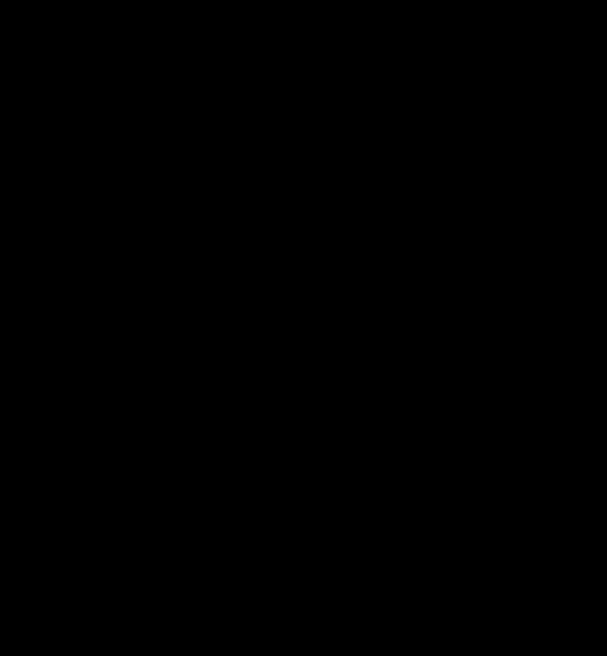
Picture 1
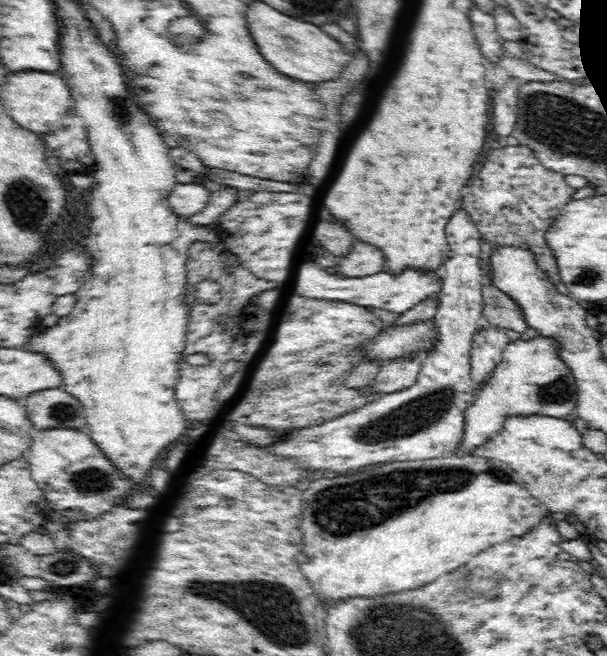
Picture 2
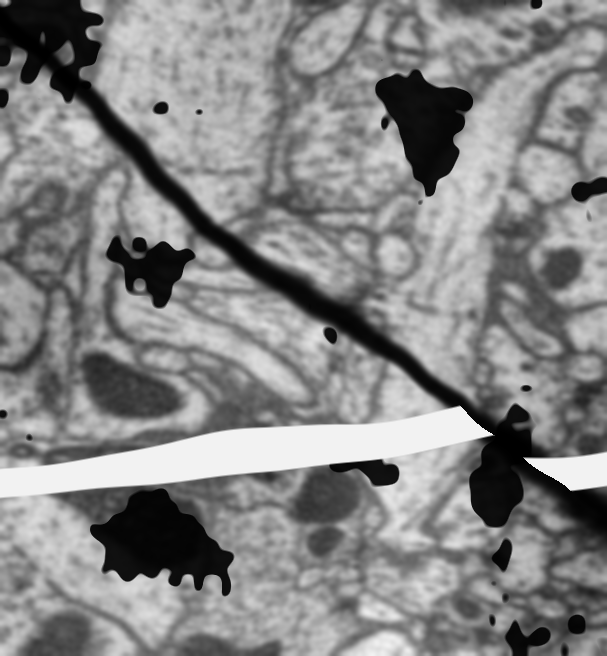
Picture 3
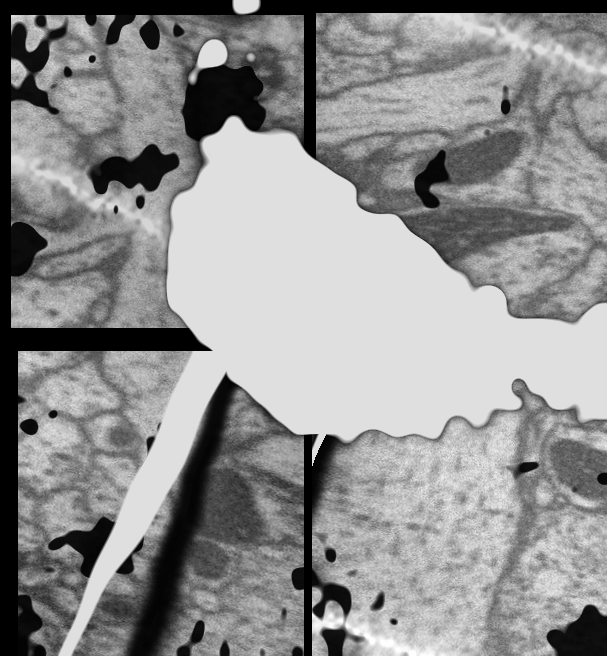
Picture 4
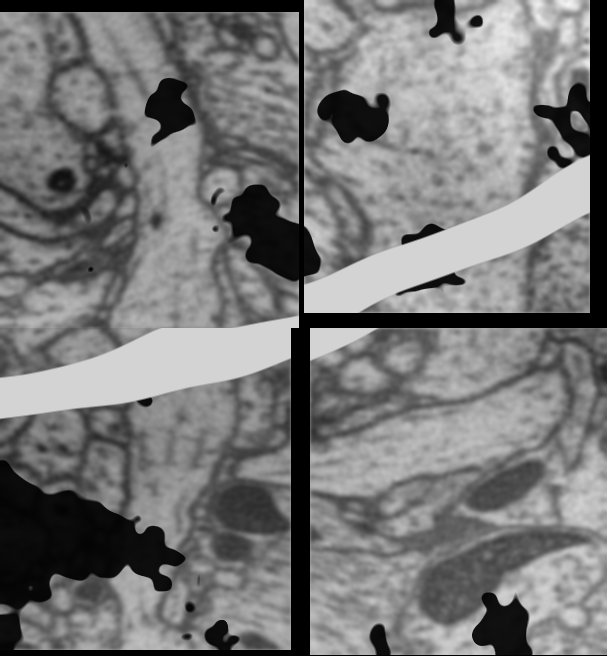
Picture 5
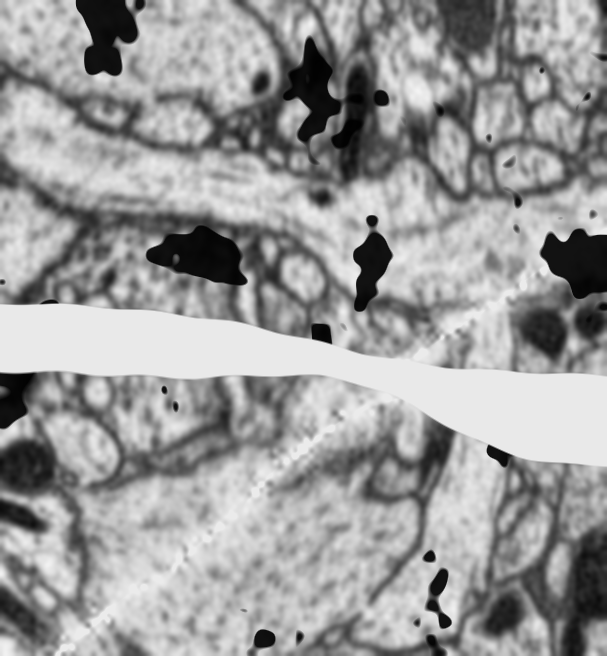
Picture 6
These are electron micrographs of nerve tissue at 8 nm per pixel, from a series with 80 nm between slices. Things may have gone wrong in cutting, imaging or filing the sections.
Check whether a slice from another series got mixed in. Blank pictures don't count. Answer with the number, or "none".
none

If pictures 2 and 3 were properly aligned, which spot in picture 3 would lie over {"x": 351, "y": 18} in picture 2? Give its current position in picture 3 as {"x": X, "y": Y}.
{"x": 298, "y": 1}

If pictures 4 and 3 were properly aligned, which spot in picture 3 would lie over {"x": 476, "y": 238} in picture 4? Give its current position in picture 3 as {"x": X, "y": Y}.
{"x": 90, "y": 510}

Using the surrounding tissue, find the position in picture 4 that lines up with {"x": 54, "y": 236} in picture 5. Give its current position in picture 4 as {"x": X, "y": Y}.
{"x": 47, "y": 228}

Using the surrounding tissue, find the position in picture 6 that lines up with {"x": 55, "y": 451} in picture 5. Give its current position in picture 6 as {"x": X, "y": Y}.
{"x": 511, "y": 108}

